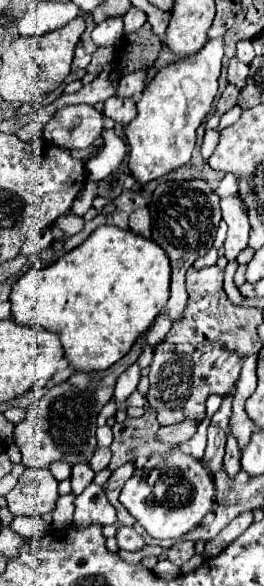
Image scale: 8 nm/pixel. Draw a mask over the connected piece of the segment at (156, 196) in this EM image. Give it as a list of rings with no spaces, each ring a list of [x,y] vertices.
[[[201,179],[191,181],[163,181],[153,191],[153,201],[149,203],[151,211],[151,239],[165,249],[171,259],[171,287],[173,295],[167,303],[167,317],[171,323],[177,323],[187,307],[187,291],[185,291],[185,271],[213,247],[215,233],[221,221],[219,197],[209,187],[209,183]]]

